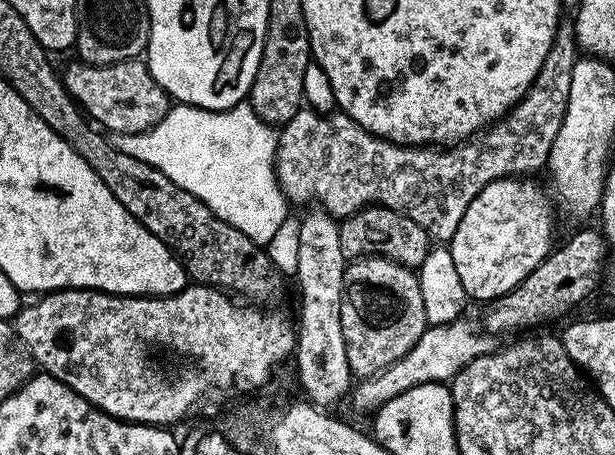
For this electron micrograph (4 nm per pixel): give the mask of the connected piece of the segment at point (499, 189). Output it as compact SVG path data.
M509 178L507 180L495 180L494 182L490 182L482 190L482 194L478 194L478 198L474 198L474 202L470 202L470 206L466 206L466 214L462 214L462 222L458 222L458 230L454 230L454 234L450 241L450 249L453 254L455 269L458 270L459 281L461 281L462 286L465 287L466 294L473 301L488 300L487 302L495 302L499 300L501 296L514 291L547 256L552 255L552 249L554 247L552 235L556 232L556 220L552 217L552 212L554 213L554 204L550 199L549 193L547 191L544 193L532 180L535 179Z

